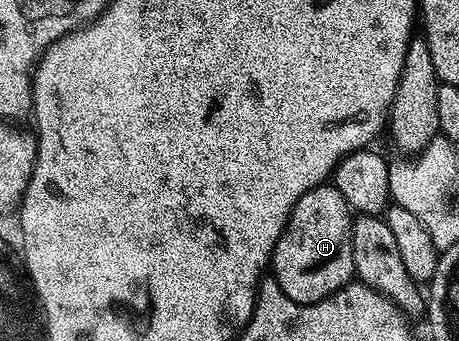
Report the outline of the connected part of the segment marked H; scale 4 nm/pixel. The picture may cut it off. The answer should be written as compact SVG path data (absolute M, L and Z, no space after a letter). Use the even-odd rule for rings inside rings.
M324 183L305 191L301 199L293 207L293 211L287 220L285 231L279 236L279 242L275 245L275 252L271 254L270 268L275 268L273 280L289 295L289 299L296 301L298 305L316 305L321 299L337 292L342 285L352 284L355 277L355 264L353 263L353 251L351 250L351 223L353 210L347 205L341 191L334 184Z

